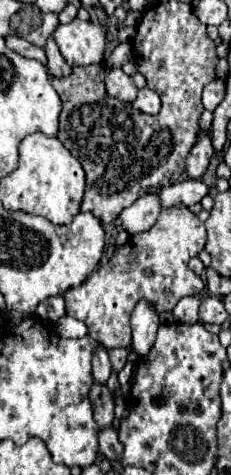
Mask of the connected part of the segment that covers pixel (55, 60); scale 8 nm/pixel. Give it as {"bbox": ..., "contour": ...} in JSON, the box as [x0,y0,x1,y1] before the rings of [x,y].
{"bbox":[44,37,72,77],"contour":[[[54,37],[48,39],[44,51],[46,51],[46,55],[48,55],[48,65],[46,65],[46,67],[48,67],[48,71],[50,71],[52,77],[64,77],[64,75],[70,75],[70,73],[72,73],[72,67],[70,67],[70,65],[64,61],[64,57],[60,55]]]}

